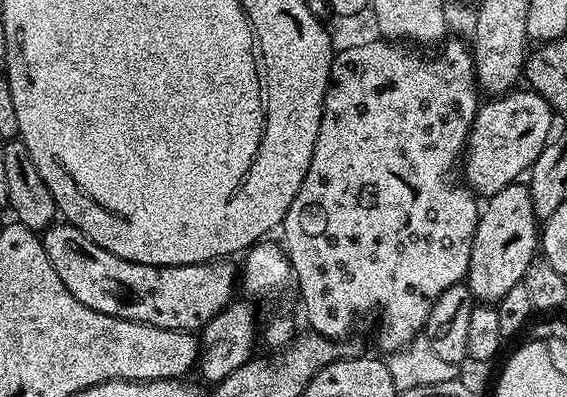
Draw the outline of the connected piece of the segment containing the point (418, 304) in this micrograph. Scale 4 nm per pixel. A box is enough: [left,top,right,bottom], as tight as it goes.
[283,40,479,352]

